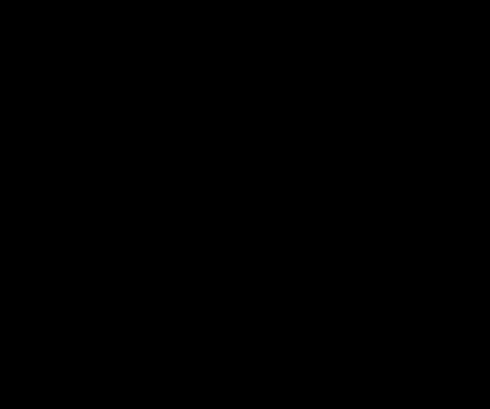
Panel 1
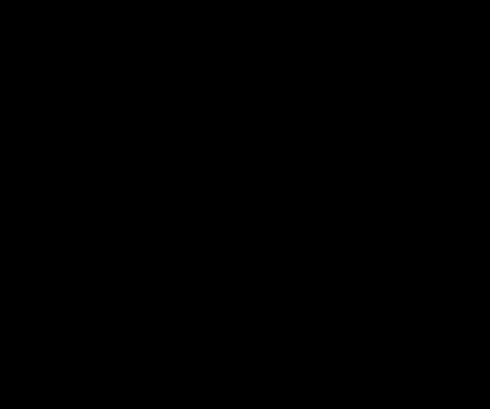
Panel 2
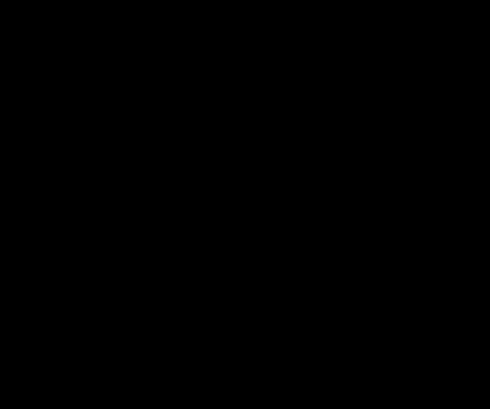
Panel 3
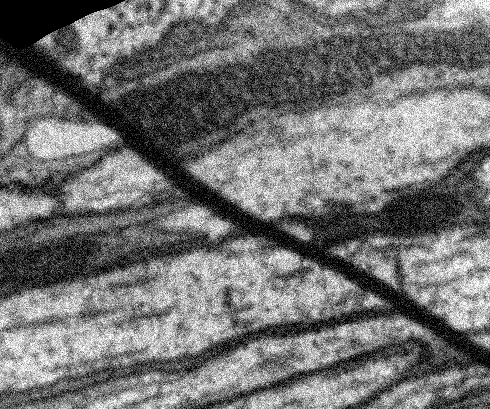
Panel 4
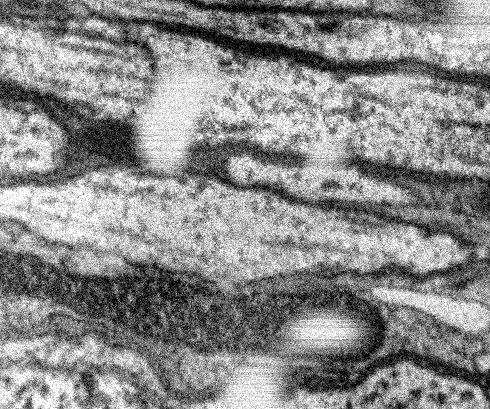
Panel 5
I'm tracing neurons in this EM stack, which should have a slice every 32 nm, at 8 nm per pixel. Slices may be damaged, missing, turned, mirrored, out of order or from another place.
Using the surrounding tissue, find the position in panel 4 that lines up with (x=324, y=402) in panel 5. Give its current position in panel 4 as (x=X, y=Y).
(x=131, y=47)

